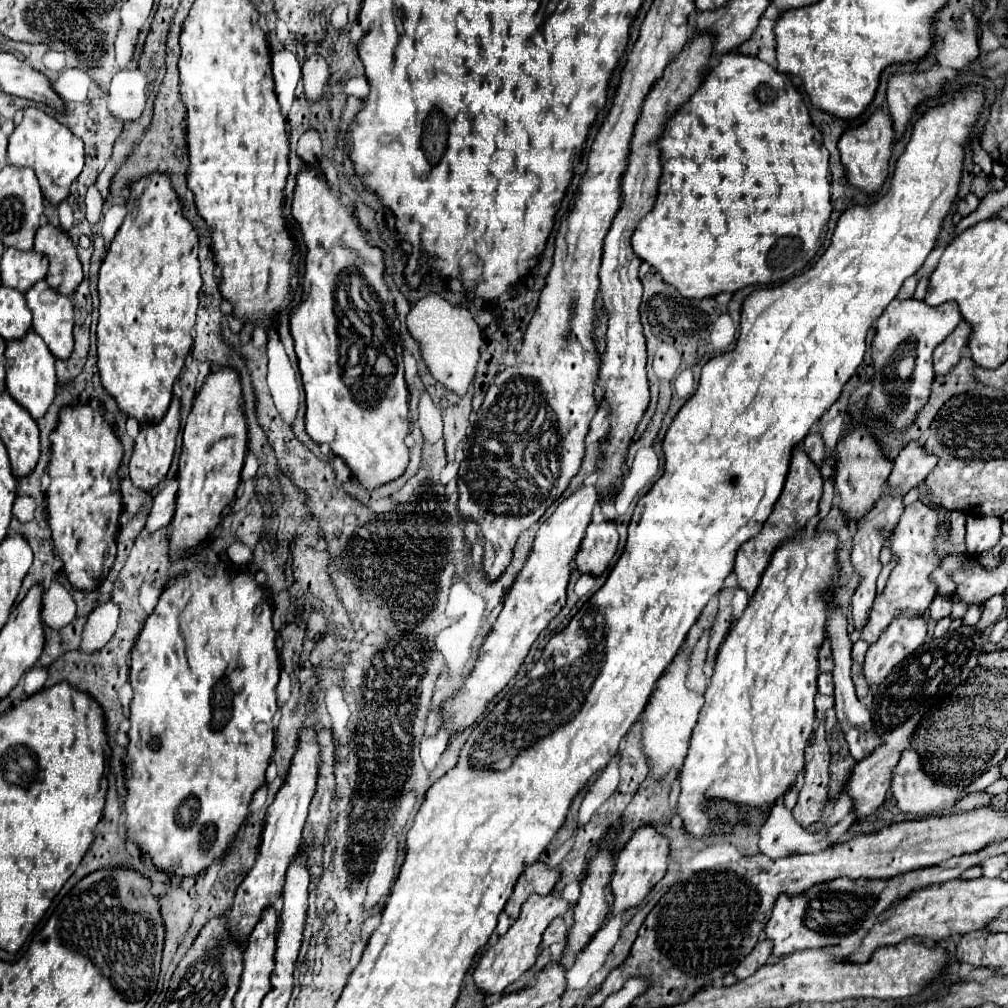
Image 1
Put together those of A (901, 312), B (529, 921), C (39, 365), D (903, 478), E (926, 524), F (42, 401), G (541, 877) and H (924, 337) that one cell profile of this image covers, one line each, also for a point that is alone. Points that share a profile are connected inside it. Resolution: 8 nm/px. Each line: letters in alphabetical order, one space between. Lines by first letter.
A H
B
C F
D
E
G

